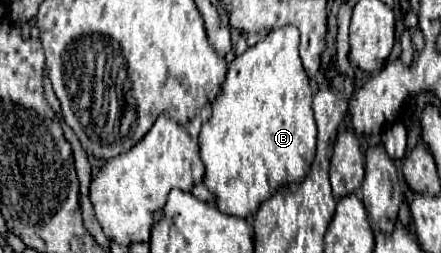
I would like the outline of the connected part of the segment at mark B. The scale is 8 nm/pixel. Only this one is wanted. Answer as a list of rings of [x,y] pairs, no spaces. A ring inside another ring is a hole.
[[[281,26],[271,30],[253,48],[237,56],[229,64],[229,78],[225,78],[221,96],[213,104],[211,118],[203,124],[199,134],[199,156],[205,166],[205,186],[215,196],[215,206],[223,214],[251,218],[261,202],[269,200],[283,184],[301,184],[315,156],[317,126],[311,110],[309,76],[299,58],[299,30],[295,26]]]

